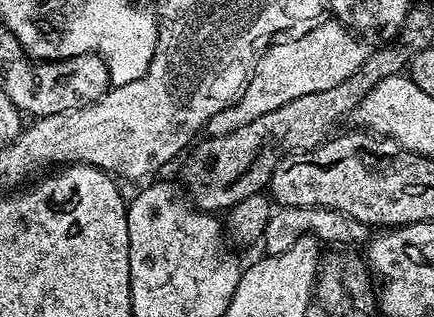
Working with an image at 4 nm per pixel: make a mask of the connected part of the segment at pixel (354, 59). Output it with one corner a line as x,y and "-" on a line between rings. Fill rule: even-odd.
338,21
325,22
315,23
312,30
304,35
287,37
272,43
257,61
255,72
242,95
228,102
225,109
213,113
205,128
206,134
231,134
243,125
249,124
254,118
261,117
262,114
269,113
270,110
275,110
294,98
319,90
332,89
362,69
362,63
369,54
369,47
355,36
358,34
352,28
345,27

